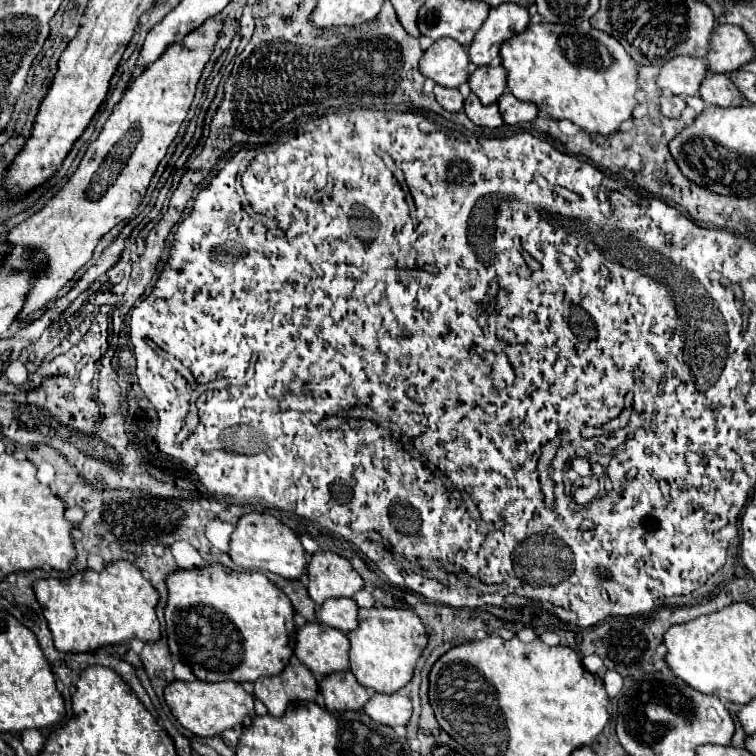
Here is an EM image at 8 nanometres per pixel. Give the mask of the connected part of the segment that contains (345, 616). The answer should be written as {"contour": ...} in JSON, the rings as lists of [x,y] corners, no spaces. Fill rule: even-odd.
{"contour":[[[354,598],[328,600],[324,608],[318,608],[316,616],[322,624],[338,628],[344,634],[350,634],[358,628],[358,604]]]}

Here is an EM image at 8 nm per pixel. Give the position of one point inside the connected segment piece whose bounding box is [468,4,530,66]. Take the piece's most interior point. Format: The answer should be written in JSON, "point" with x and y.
{"point":[507,20]}

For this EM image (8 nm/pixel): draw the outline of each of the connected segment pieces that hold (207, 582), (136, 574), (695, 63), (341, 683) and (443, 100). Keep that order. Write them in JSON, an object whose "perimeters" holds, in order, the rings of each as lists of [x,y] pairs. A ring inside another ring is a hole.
{"perimeters":[[[[206,564],[196,570],[178,570],[166,578],[168,606],[164,610],[170,652],[192,668],[204,682],[256,682],[266,676],[280,676],[294,656],[294,606],[290,598],[262,572],[234,570],[222,564]]],[[[110,562],[102,572],[84,570],[66,580],[38,580],[34,582],[34,592],[48,620],[48,628],[52,630],[54,646],[60,652],[94,652],[102,646],[122,644],[134,638],[142,642],[156,642],[162,638],[156,618],[160,594],[130,562]]],[[[676,56],[662,66],[658,76],[658,86],[664,92],[676,96],[698,96],[700,84],[708,76],[708,64],[704,58]]],[[[338,672],[330,674],[320,682],[320,694],[324,696],[326,708],[330,712],[344,712],[344,710],[362,710],[364,704],[370,700],[370,690],[358,684],[352,672]]],[[[436,84],[436,86],[434,86],[434,96],[436,96],[438,104],[440,104],[444,110],[448,110],[448,112],[458,112],[458,110],[462,110],[464,98],[462,98],[462,94],[460,94],[458,90],[448,90],[448,88]]]]}

